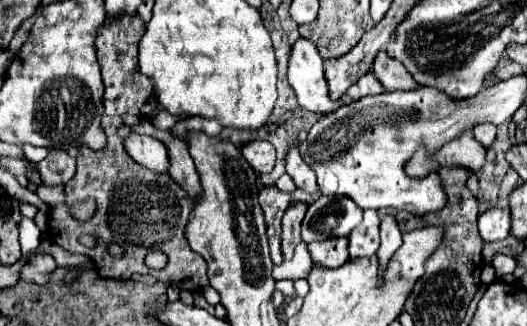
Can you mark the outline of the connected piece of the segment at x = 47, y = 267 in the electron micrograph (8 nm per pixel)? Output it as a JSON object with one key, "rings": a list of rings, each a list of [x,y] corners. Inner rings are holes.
{"rings":[[[37,254],[31,256],[29,262],[23,266],[21,270],[21,278],[29,280],[29,282],[37,282],[37,284],[45,284],[49,280],[49,274],[57,268],[53,256],[49,254]]]}

